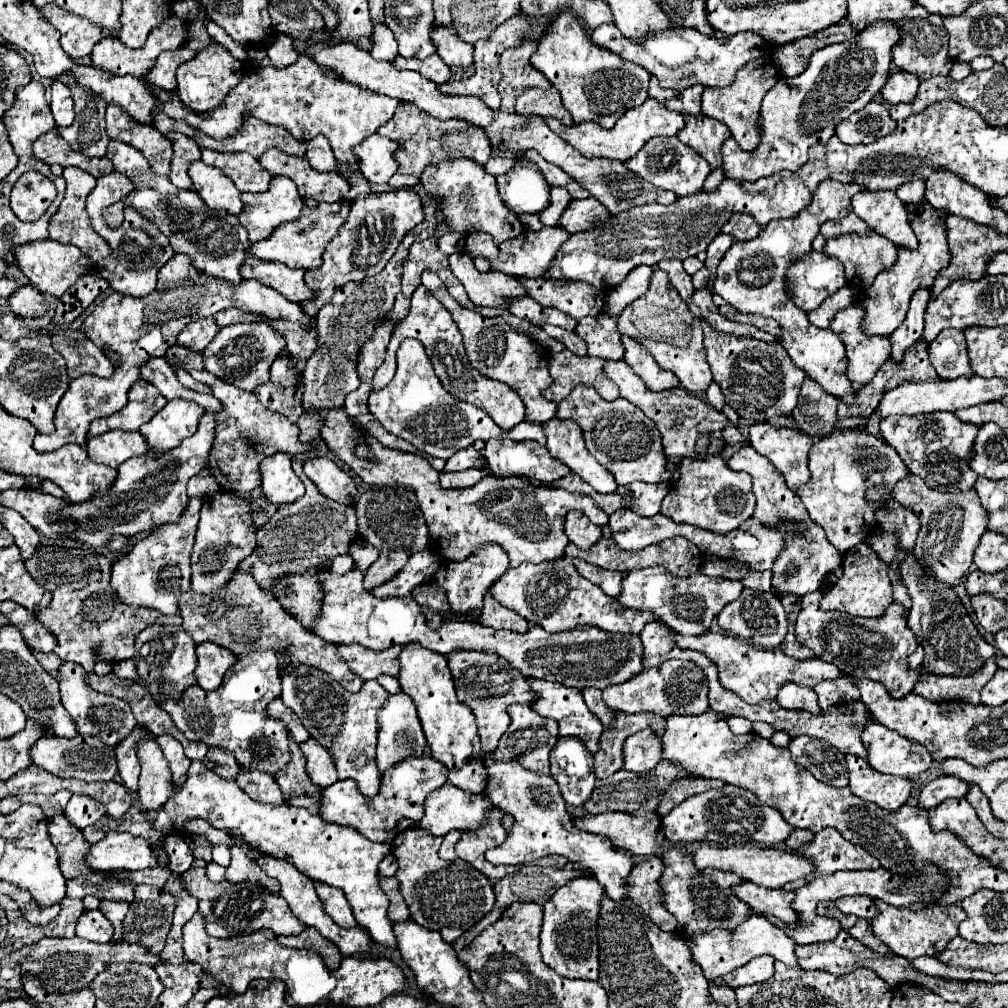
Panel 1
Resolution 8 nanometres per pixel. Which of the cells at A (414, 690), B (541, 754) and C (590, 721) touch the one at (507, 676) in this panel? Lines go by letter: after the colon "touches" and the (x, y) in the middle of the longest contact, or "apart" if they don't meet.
A: touches (468, 708)
B: touches (509, 722)
C: touches (531, 689)

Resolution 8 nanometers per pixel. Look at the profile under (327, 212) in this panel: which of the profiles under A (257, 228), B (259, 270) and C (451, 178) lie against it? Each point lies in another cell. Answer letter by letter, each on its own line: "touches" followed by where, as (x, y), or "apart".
A: touches (278, 225)
B: touches (275, 261)
C: apart

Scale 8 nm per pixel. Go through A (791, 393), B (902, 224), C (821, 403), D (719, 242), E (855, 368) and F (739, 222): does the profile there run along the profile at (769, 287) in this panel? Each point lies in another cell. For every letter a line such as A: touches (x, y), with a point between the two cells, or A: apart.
A: touches (790, 358)
B: touches (853, 196)
C: touches (822, 387)
D: touches (718, 264)
E: touches (845, 353)
F: touches (751, 238)

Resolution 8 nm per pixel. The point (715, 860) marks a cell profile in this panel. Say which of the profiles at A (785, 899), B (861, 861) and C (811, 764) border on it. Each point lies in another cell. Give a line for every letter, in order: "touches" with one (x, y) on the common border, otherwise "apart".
A: touches (762, 886)
B: touches (807, 859)
C: apart

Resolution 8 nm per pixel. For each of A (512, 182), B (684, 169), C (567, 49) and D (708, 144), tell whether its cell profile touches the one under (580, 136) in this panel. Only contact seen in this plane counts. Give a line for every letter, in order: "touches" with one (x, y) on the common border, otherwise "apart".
A: apart
B: touches (649, 140)
C: touches (616, 121)
D: touches (683, 126)

